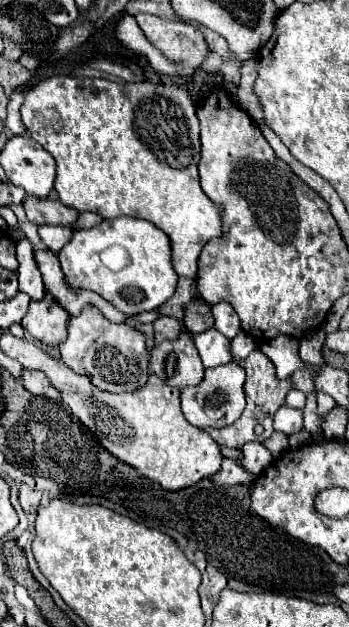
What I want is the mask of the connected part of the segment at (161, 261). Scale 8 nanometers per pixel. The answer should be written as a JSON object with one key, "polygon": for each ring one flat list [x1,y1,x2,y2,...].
{"polygon":[[130,217,106,219,92,229,76,229,72,235,72,241,68,241,68,245,64,245,58,259,60,259,62,271,64,271,70,287,94,291,126,315,138,315,142,311,158,309,174,295,176,285,178,285,178,275,172,267,170,239,162,229,158,229,154,223,148,223,146,219,130,219]]}

